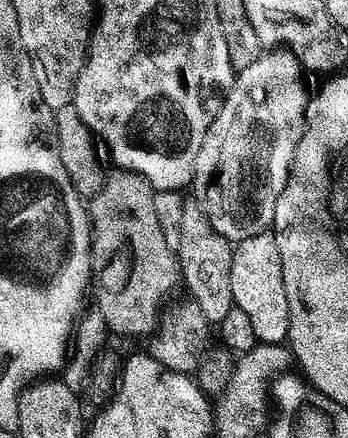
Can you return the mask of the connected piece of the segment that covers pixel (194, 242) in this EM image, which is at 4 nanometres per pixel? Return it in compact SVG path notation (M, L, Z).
M199 201L188 202L180 210L180 246L178 261L183 285L188 285L191 301L195 302L205 323L219 324L232 307L230 292L230 264L233 243L222 237L210 224Z

